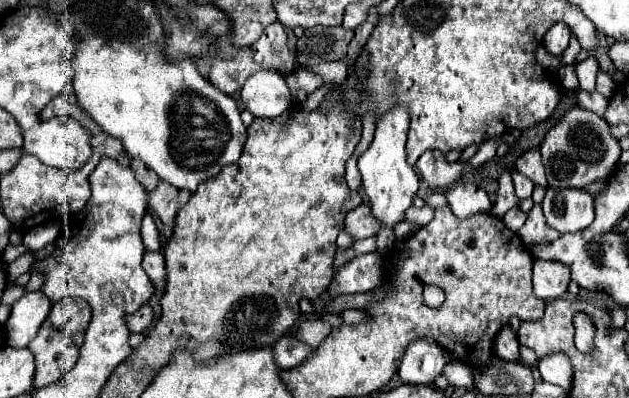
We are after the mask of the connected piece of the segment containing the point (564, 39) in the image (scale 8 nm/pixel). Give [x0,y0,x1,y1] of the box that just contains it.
[542,23,570,57]

